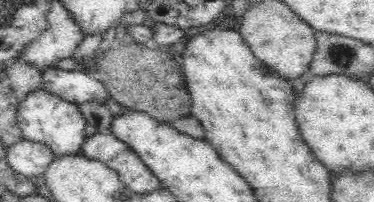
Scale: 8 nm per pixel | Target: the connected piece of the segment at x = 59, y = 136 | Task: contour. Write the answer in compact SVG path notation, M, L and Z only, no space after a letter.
M44 87L28 92L26 96L21 97L17 120L24 138L46 144L55 156L80 153L81 145L87 138L87 121L79 105L51 91L44 90Z

